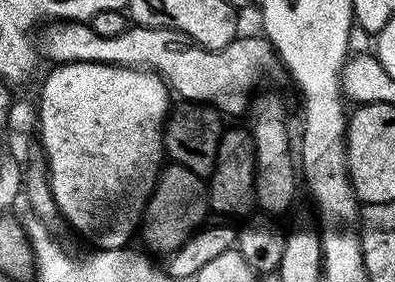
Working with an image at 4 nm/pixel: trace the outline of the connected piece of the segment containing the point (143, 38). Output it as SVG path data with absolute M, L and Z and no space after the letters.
M56 21L48 24L41 33L41 53L55 65L68 65L78 61L123 65L126 69L146 69L158 75L164 86L172 89L184 102L212 105L228 118L247 109L255 84L273 61L271 42L262 35L236 36L223 49L202 49L181 31L165 27L128 24L121 35L97 35L85 21Z

